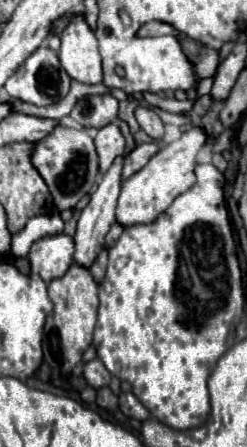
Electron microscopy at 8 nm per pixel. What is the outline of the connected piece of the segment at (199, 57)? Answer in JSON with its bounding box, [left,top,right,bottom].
[184,42,218,80]

